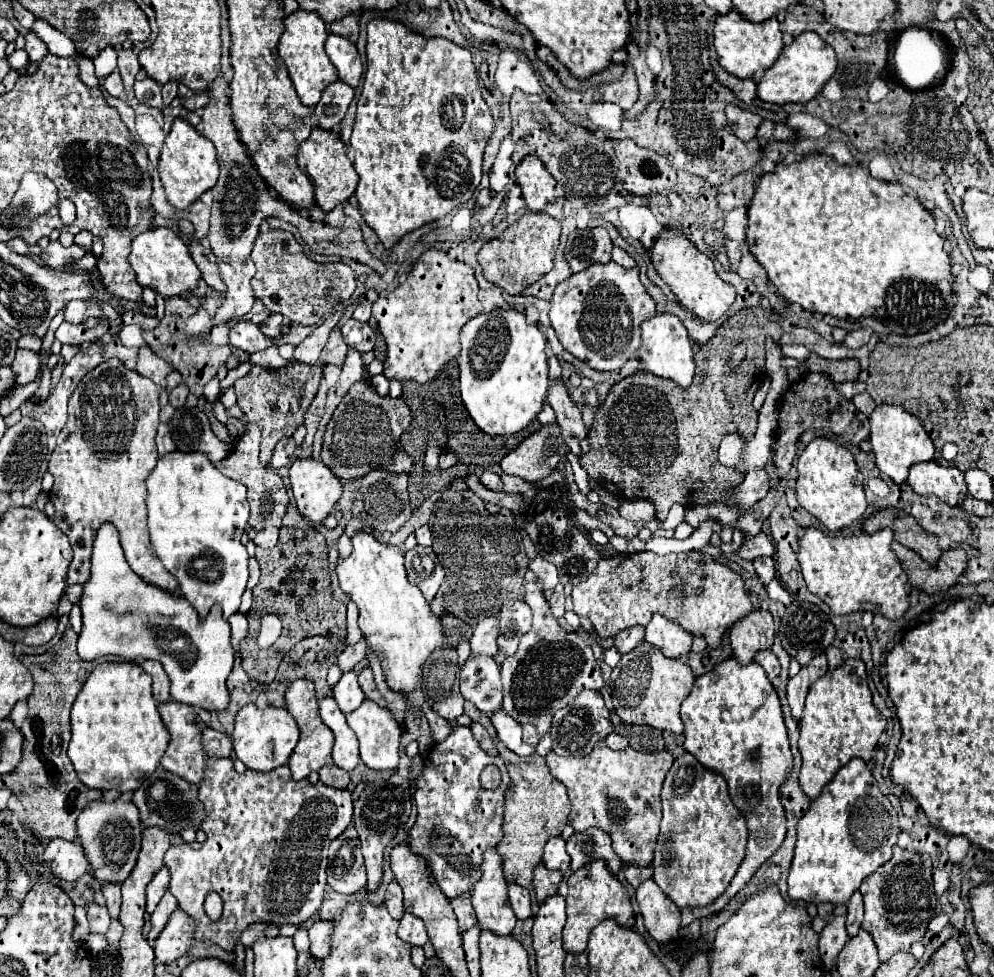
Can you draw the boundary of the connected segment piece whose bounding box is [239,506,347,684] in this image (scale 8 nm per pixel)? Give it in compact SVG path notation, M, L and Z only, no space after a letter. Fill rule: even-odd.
M293 506L287 510L283 518L279 542L275 544L275 548L271 550L257 548L255 558L261 566L261 578L259 584L253 588L253 606L247 614L249 632L245 640L241 640L239 644L243 668L251 680L257 680L259 684L271 684L275 680L283 656L303 638L329 636L333 644L341 644L341 640L345 640L347 634L345 604L335 600L329 588L331 580L329 580L327 554L329 548L323 534L319 534L313 526L309 526L309 522ZM265 614L277 614L283 622L283 632L271 648L261 650L257 646L257 632L261 626L261 618Z

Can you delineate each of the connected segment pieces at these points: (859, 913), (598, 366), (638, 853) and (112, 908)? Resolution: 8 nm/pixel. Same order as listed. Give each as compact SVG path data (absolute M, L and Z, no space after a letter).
M855 892L847 904L847 932L851 938L857 936L861 922L863 922L863 900L861 892Z
M615 262L591 264L589 268L561 282L553 292L549 310L549 320L561 346L575 358L583 360L589 368L599 372L619 370L629 358L635 356L637 348L641 346L641 324L653 316L655 316L655 302L639 280L639 268L623 268Z
M597 742L587 758L563 758L549 752L545 762L549 772L567 788L571 800L569 824L575 832L599 828L611 836L613 848L623 864L651 864L653 848L659 836L661 786L673 764L669 752L663 750L659 754L643 754L633 748L615 752L609 750L607 744Z
M107 884L103 888L103 896L107 900L107 908L111 918L119 918L119 906L121 906L121 886L119 884Z

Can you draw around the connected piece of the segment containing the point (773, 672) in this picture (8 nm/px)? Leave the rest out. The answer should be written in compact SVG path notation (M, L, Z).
M771 650L757 652L757 654L755 654L755 662L757 662L759 666L763 666L767 678L769 678L771 682L779 676L779 660L777 660L777 656L775 656Z

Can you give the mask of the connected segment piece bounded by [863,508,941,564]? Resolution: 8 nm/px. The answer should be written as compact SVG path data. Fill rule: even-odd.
M883 508L873 512L865 522L863 522L863 530L873 534L881 528L891 528L893 530L893 540L915 550L919 556L923 556L923 560L927 560L929 564L935 564L941 556L941 548L937 546L937 536L925 532L913 516L905 514L899 508Z

